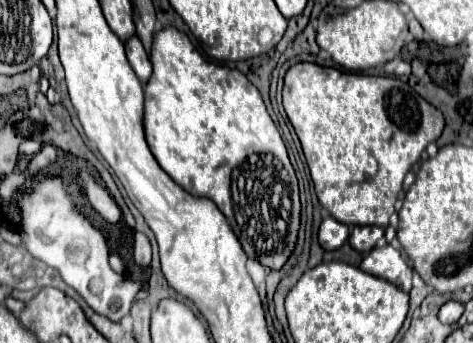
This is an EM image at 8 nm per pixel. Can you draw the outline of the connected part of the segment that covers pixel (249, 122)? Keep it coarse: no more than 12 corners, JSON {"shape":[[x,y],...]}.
{"shape":[[153,36],[143,130],[279,270],[299,186],[259,90]]}

